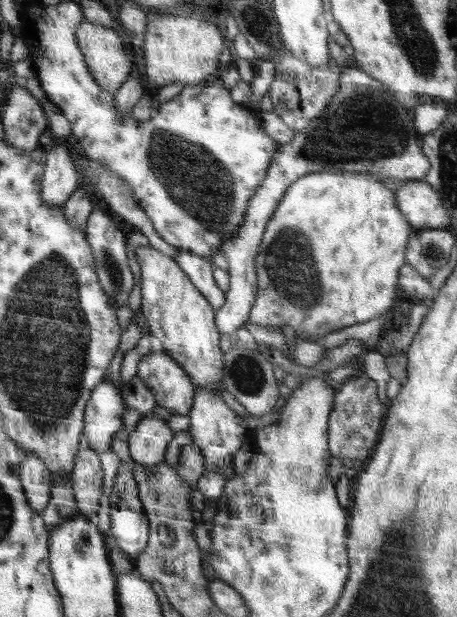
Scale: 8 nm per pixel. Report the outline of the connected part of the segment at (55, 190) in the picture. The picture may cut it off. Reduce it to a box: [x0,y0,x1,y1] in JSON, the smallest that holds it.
[40,140,79,210]

